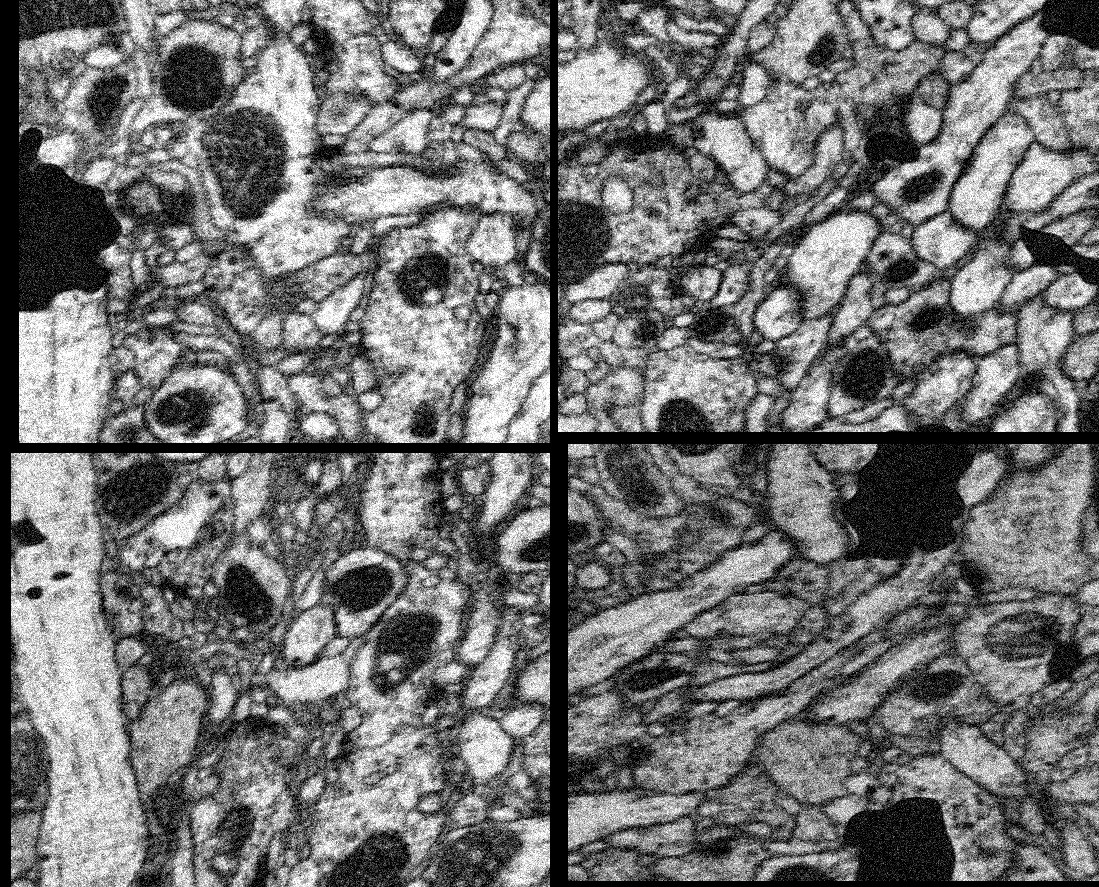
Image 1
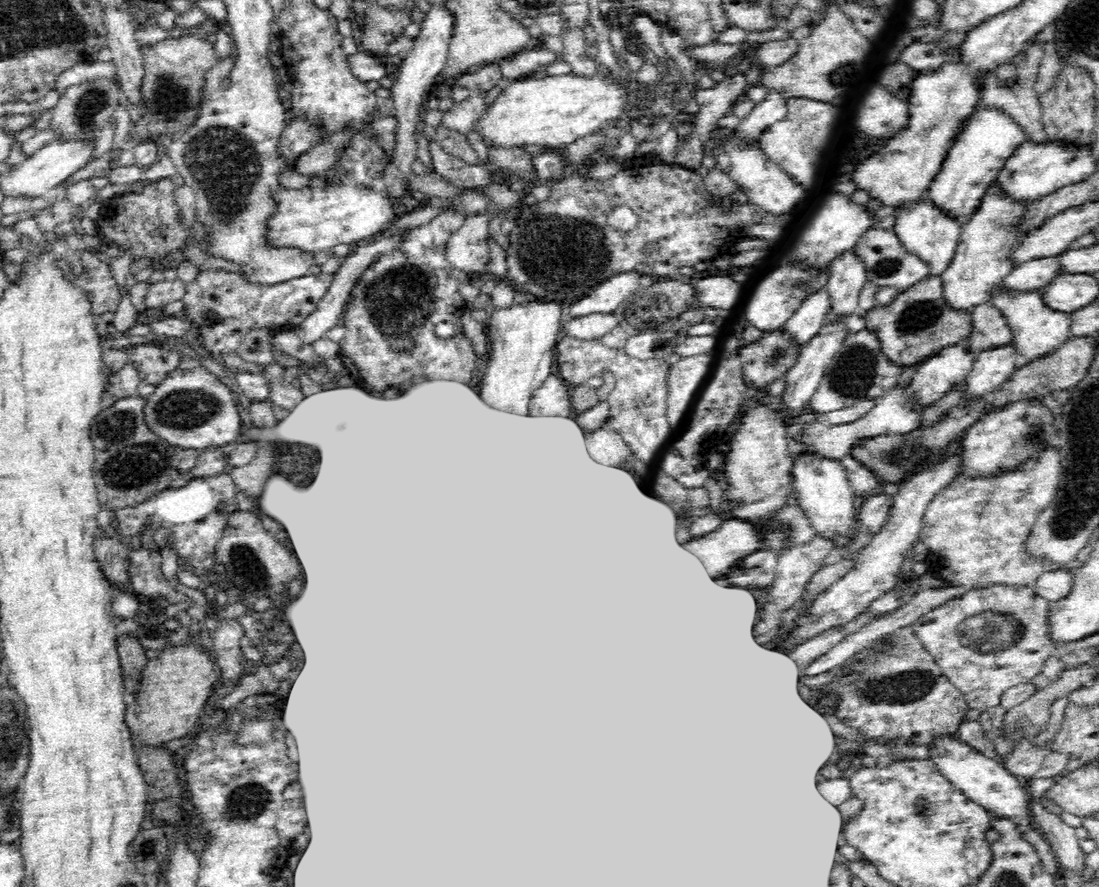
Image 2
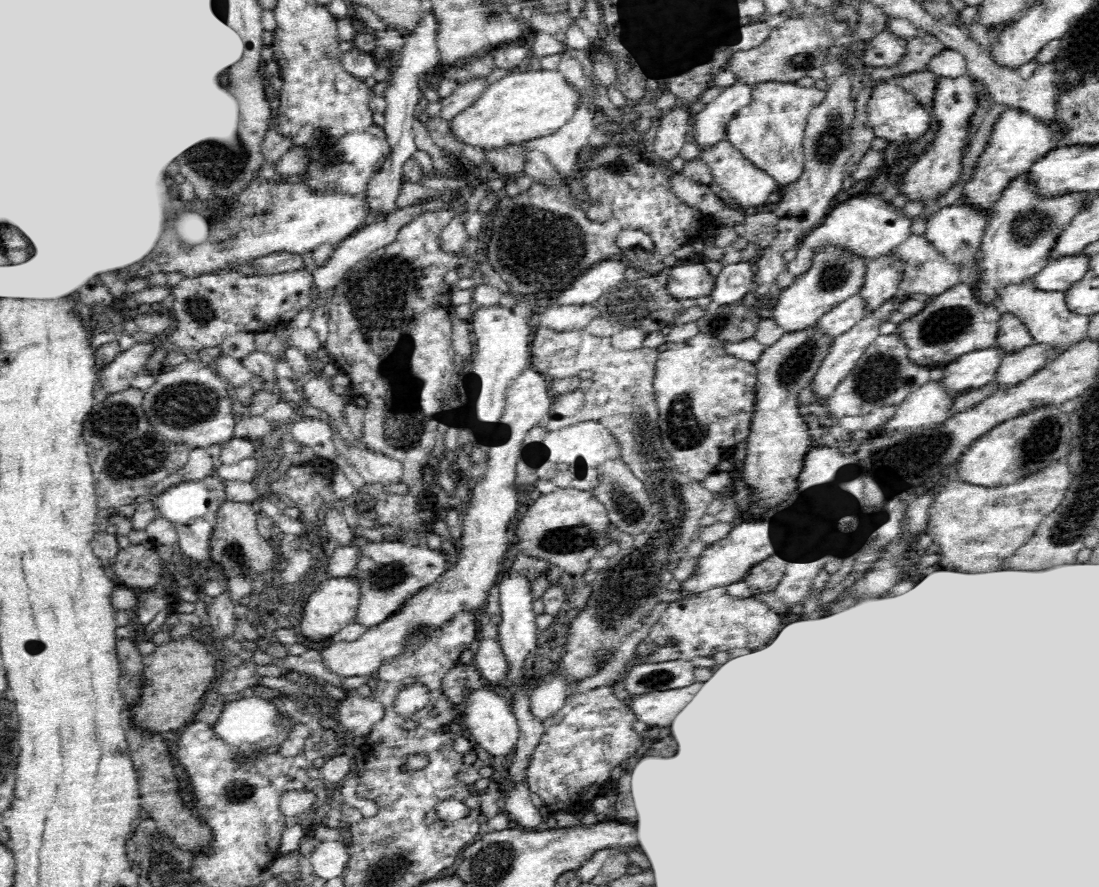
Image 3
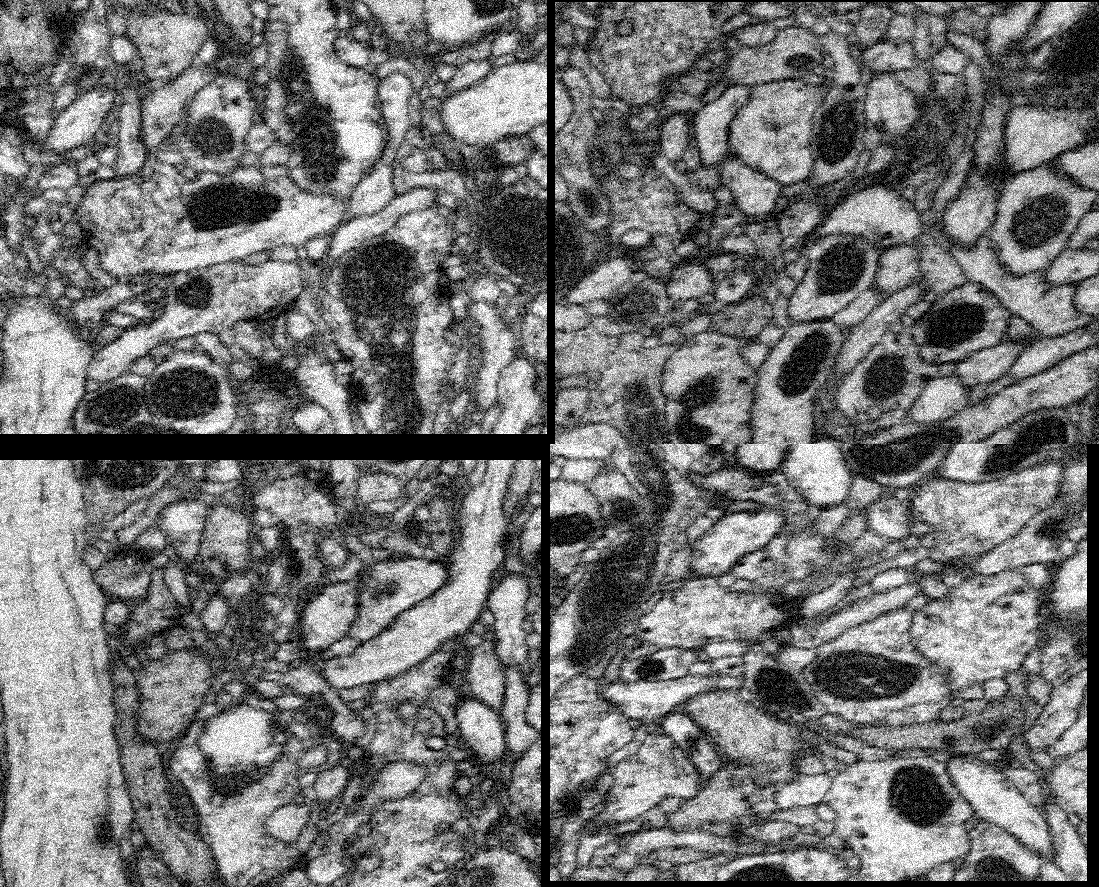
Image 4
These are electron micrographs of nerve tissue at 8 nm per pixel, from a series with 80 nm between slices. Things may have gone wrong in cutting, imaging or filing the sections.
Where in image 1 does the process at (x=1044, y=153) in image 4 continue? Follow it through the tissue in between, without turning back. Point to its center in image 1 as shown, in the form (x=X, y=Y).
(x=977, y=200)

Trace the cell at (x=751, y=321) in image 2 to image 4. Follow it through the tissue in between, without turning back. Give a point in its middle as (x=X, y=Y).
(x=840, y=268)

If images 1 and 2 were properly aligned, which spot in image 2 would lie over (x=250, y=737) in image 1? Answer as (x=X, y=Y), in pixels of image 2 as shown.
(x=263, y=719)

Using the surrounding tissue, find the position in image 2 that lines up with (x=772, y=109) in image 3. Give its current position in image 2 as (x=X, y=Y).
(x=805, y=123)

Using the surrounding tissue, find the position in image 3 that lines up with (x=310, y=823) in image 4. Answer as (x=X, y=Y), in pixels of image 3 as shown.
(x=319, y=807)

